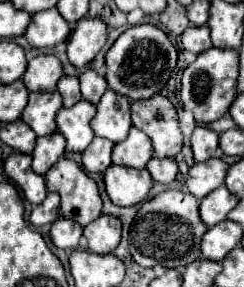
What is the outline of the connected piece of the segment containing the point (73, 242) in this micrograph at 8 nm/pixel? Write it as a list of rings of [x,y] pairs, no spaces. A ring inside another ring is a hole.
[[[59,218],[53,226],[51,226],[51,242],[57,248],[63,250],[75,250],[79,246],[79,240],[83,236],[83,226],[69,220],[69,218]]]

